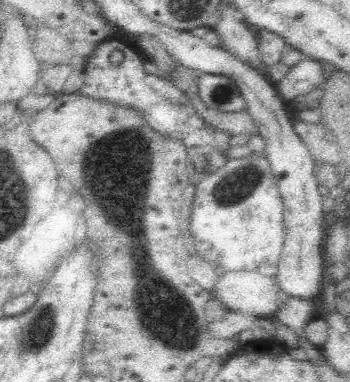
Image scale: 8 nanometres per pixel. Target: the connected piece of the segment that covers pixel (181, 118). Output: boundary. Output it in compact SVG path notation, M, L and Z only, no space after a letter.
M118 36L112 37L99 43L93 54L86 57L82 73L84 83L78 93L116 107L138 111L144 122L161 137L181 141L187 151L187 180L192 185L195 186L207 175L220 169L236 154L231 149L230 137L222 131L210 128L201 120L186 94L158 71L148 69L141 47L138 51L132 51L130 43L122 43Z

